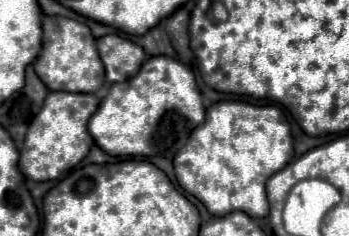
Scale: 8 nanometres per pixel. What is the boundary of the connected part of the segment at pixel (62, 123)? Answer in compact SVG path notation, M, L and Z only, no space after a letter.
M50 92L44 100L42 110L34 116L28 126L24 146L20 150L20 170L30 180L56 180L73 170L88 154L92 146L92 136L88 134L88 120L96 112L100 100L96 94L76 94L76 92Z

